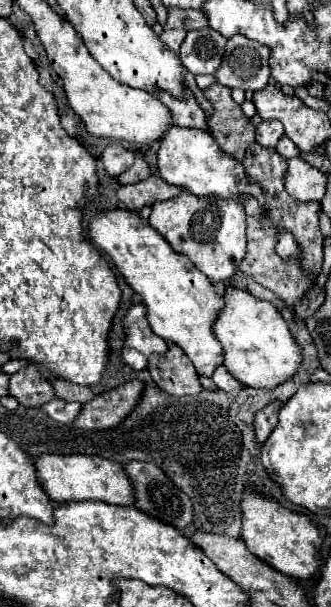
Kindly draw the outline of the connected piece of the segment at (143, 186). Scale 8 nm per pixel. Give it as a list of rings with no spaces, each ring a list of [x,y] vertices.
[[[152,174],[144,182],[120,186],[118,192],[116,192],[116,196],[118,196],[118,200],[122,202],[124,208],[128,208],[128,210],[140,210],[144,206],[152,206],[154,202],[162,202],[162,200],[168,200],[172,196],[178,196],[180,192],[182,192],[180,186],[166,184],[160,176]]]

